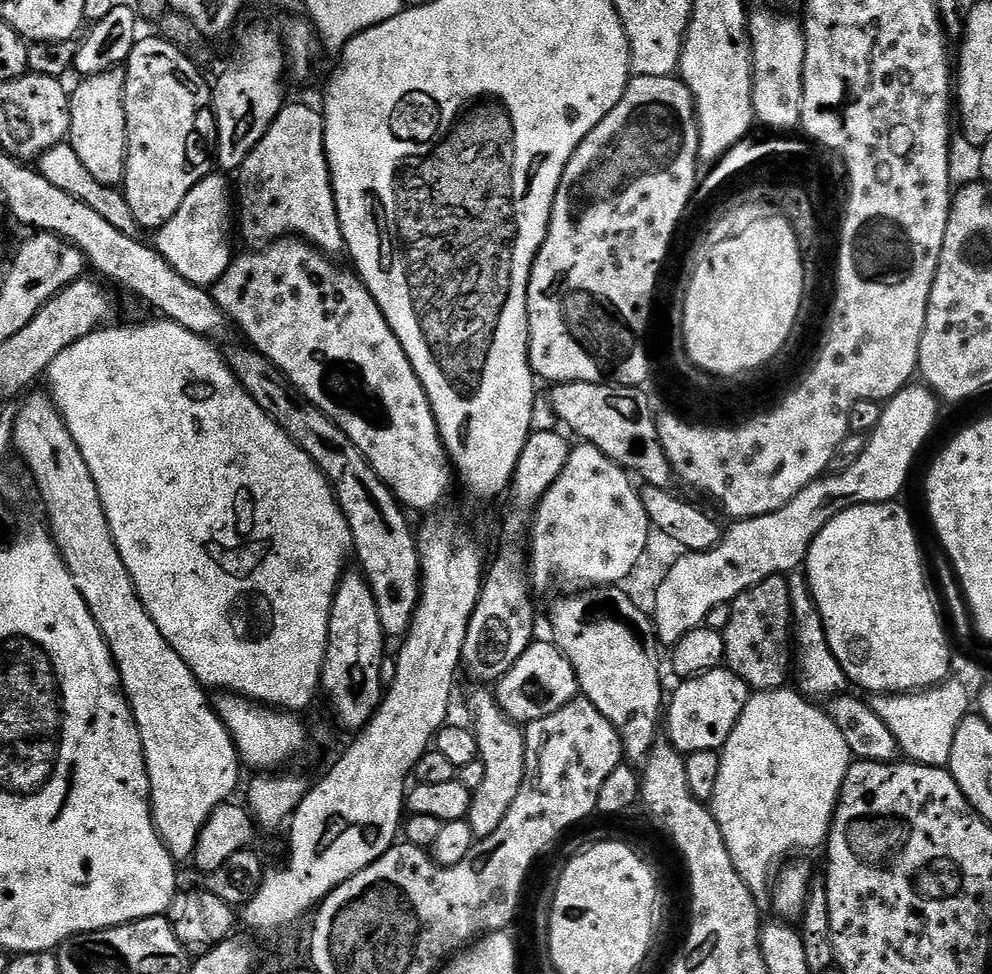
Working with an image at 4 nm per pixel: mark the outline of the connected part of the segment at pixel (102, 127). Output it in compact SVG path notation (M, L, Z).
M111 68L102 74L83 77L81 84L70 92L70 130L68 140L74 154L82 158L86 170L111 188L123 185L124 171L126 170L126 154L128 153L128 131L126 130L126 110L124 109L124 68Z

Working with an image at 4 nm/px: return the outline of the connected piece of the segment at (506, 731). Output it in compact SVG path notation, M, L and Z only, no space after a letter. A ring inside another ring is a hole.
M476 686L468 696L468 708L472 711L473 722L476 723L474 733L480 752L479 760L484 764L482 786L478 786L478 790L472 793L470 810L466 817L470 830L478 838L494 834L494 830L502 826L502 818L506 818L506 810L510 810L510 806L514 806L514 798L518 798L526 762L521 725L513 722L500 709L500 703L496 701L495 695L484 688L487 687Z

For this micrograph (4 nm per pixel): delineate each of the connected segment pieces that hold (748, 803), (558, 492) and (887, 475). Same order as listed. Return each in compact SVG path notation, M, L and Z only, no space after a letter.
M783 687L777 688L774 692L756 692L749 695L742 718L734 726L730 738L724 743L720 752L718 787L714 789L714 798L710 802L712 815L715 816L718 826L722 830L722 838L726 842L730 862L734 862L734 870L738 874L738 878L742 878L742 882L746 882L748 889L757 898L769 895L770 885L773 883L774 873L777 871L778 865L785 858L788 858L783 858L783 856L788 856L791 852L808 852L811 848L818 847L819 844L821 847L827 841L828 831L832 828L832 815L836 813L836 804L840 801L840 791L844 785L844 779L848 768L854 763L854 757L850 754L850 746L846 746L846 738L842 738L842 730L838 730L838 726L829 718L827 711L823 707L815 708L812 705L815 703L799 691L788 691L787 687Z
M583 442L577 443L568 453L568 461L562 470L562 474L558 474L558 482L554 482L554 486L550 486L550 490L546 490L546 494L540 499L540 504L534 509L530 517L530 540L532 536L532 552L530 548L530 584L537 593L548 592L557 584L558 587L564 588L560 590L587 590L590 588L602 588L605 586L618 586L622 580L637 565L638 558L641 557L643 550L646 549L647 534L650 527L643 500L640 497L638 488L634 483L633 477L625 472L620 465L615 464L610 458L606 458L606 454L602 454L602 450L598 450L592 444Z
M913 382L894 394L882 407L882 418L878 418L878 426L868 436L868 444L860 457L844 472L825 474L818 480L811 480L782 510L774 510L772 514L762 514L758 518L737 520L732 529L721 535L720 541L708 552L690 552L680 558L676 566L671 567L658 588L657 606L654 613L656 638L661 645L676 644L689 630L703 625L706 614L719 604L731 604L734 597L742 594L750 586L758 586L771 576L783 576L797 571L796 568L805 563L808 551L814 538L840 511L854 504L887 504L895 501L896 496L908 484L908 475L912 472L912 463L916 455L924 448L928 435L936 428L936 407L938 401L931 388L920 382Z

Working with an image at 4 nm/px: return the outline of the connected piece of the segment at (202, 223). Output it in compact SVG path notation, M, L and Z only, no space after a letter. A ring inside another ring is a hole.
M211 172L194 186L170 222L155 231L153 247L187 281L200 287L213 287L234 259L228 234L234 218L234 194L223 173Z

